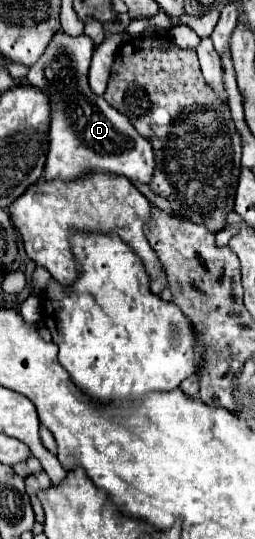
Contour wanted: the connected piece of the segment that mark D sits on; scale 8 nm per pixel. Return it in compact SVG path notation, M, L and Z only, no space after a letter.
M58 31L42 57L30 67L28 85L44 91L50 101L48 127L48 159L42 181L62 179L74 181L92 173L124 175L130 181L148 183L154 173L154 155L146 139L142 139L132 123L110 107L104 97L96 95L88 85L88 67L94 53L94 41L88 35L70 37Z

